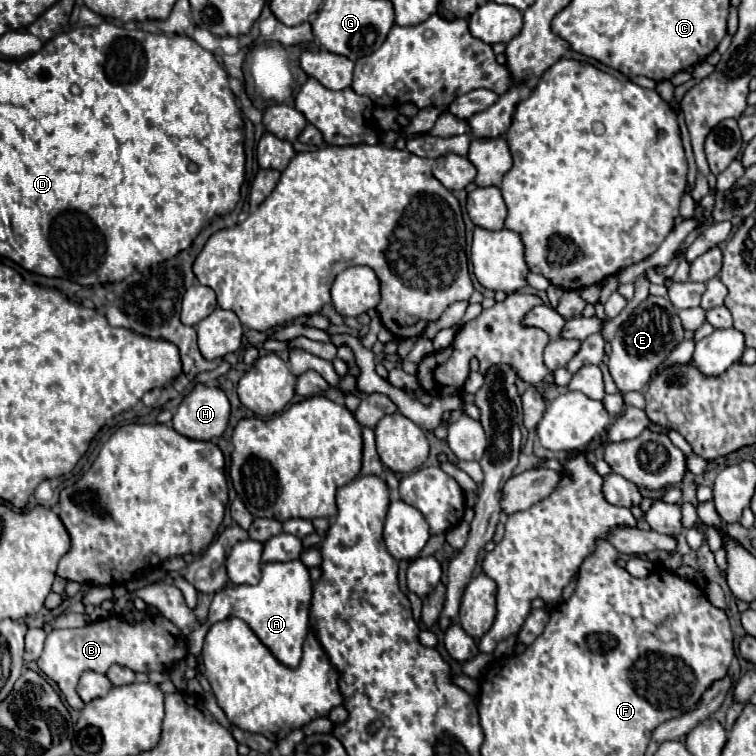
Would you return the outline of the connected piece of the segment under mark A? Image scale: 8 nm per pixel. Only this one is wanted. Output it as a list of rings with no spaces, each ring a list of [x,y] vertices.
[[[302,561],[266,563],[262,567],[262,579],[256,585],[224,587],[214,596],[206,624],[199,625],[187,637],[188,651],[198,659],[211,625],[232,615],[242,619],[256,633],[256,637],[274,653],[274,657],[280,663],[288,667],[298,667],[302,659],[302,643],[310,627],[310,603],[312,603],[312,579]]]

